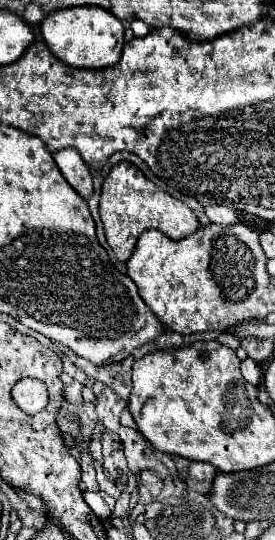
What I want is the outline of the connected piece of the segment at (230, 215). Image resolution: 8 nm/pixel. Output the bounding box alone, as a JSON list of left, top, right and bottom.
[205,206,237,226]

